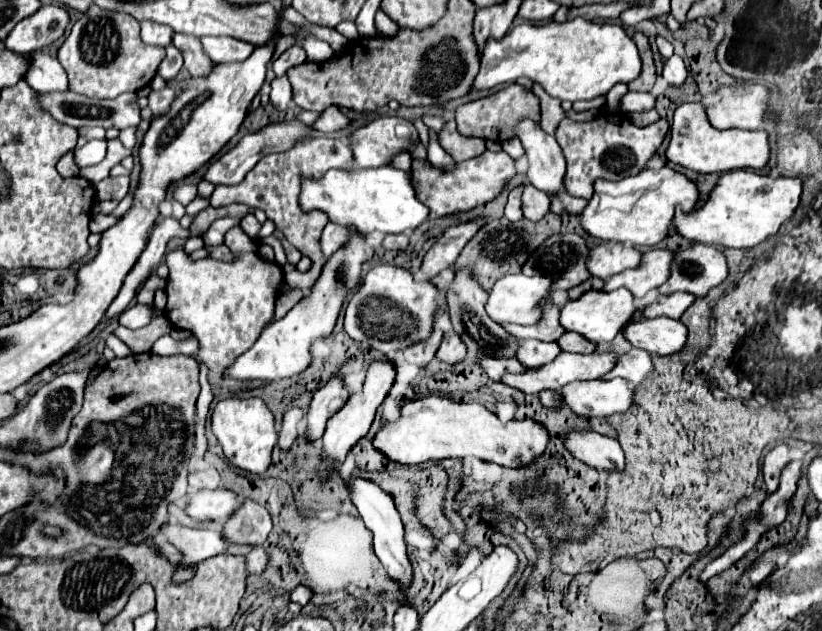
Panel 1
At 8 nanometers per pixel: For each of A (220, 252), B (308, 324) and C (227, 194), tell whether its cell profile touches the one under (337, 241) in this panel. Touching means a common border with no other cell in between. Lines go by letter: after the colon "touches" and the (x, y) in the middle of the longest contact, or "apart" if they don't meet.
A: apart
B: touches (340, 248)
C: touches (319, 242)

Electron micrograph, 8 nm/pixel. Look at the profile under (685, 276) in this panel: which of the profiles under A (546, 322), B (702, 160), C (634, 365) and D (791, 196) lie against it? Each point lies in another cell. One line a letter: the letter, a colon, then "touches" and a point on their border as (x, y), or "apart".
A: apart
B: apart
C: apart
D: touches (708, 244)

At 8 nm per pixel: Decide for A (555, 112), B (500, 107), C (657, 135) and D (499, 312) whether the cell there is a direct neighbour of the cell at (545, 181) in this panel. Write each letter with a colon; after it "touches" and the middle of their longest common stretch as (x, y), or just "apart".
A: touches (544, 130)
B: touches (520, 121)
C: touches (565, 161)
D: apart

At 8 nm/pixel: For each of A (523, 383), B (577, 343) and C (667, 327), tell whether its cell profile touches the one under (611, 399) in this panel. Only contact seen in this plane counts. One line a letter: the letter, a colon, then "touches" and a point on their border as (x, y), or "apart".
A: touches (579, 381)
B: apart
C: apart

